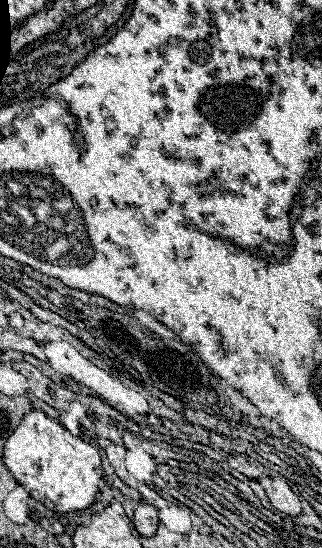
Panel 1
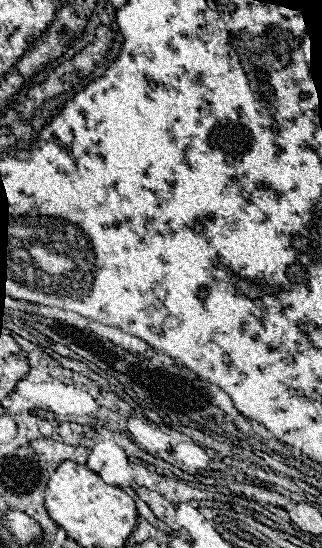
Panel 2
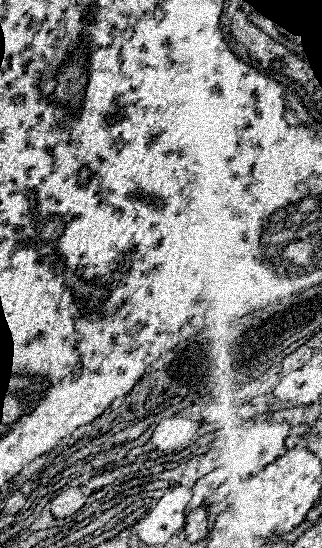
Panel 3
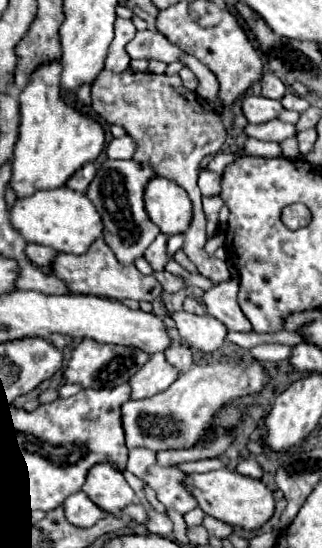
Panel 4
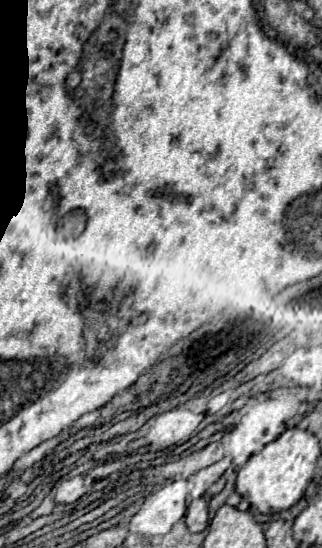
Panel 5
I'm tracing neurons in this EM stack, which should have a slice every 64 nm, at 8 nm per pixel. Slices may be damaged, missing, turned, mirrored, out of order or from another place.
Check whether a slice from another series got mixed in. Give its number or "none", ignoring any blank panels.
4

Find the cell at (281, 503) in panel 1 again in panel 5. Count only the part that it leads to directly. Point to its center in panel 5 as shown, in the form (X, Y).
(69, 492)

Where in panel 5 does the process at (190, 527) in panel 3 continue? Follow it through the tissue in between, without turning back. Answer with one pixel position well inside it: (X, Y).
(196, 519)

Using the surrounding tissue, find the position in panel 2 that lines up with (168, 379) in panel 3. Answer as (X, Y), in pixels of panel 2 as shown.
(195, 402)

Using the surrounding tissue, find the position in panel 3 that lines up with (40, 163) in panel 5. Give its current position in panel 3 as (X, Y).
(16, 170)

